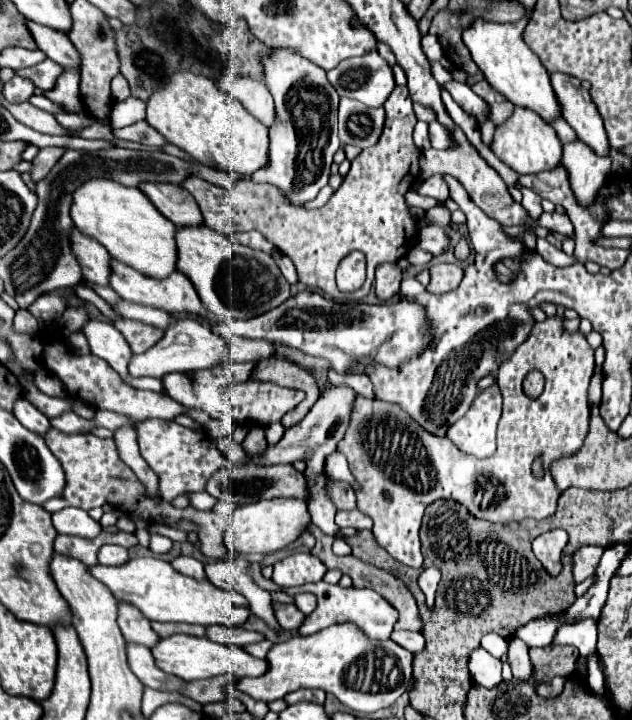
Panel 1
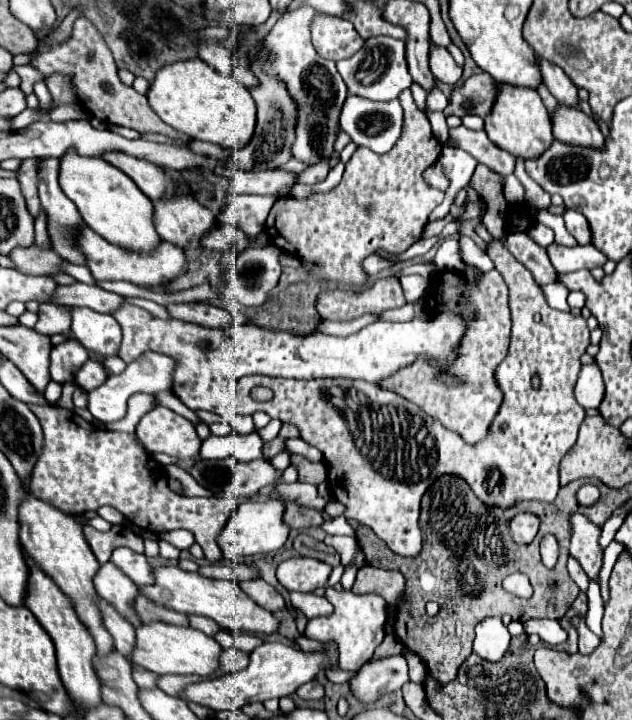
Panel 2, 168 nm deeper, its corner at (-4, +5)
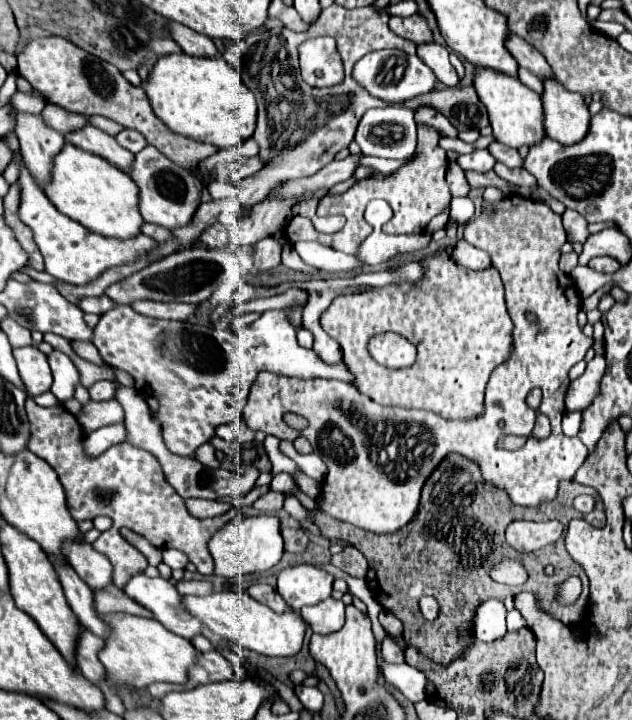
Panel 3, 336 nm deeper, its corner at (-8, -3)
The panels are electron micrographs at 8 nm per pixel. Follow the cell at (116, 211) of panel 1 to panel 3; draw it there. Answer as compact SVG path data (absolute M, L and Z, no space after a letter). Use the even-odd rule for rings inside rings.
M69 142L55 158L45 194L61 214L73 218L95 234L119 240L141 234L143 218L139 212L139 188L135 182L125 172L119 172L119 168L113 168L113 164L107 164L107 160L99 160L99 156L91 156L91 152L83 152Z

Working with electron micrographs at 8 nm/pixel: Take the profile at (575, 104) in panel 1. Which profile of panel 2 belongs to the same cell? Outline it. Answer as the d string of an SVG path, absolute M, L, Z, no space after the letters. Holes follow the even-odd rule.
M541 56L537 58L537 64L539 64L539 70L541 70L541 78L543 78L543 84L549 88L549 92L557 98L559 104L571 104L571 106L577 106L579 102L579 96L577 96L577 88L575 84L565 76L565 72L551 64L549 60L543 60Z

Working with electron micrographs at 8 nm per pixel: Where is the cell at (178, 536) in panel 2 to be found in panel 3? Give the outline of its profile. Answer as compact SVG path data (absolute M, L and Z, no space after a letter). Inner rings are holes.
M167 548L167 550L163 550L163 562L175 570L175 568L185 568L187 562L189 562L189 558L187 558L187 554L181 552L181 550Z

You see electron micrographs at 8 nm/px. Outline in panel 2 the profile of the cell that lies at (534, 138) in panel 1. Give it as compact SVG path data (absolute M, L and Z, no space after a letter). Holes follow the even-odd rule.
M497 82L497 96L495 96L495 108L491 108L489 116L485 118L485 132L491 142L495 142L499 148L509 150L513 156L523 158L537 158L541 152L545 152L551 146L553 132L551 132L551 118L547 108L543 108L543 102L533 88L513 86L513 84L501 84Z

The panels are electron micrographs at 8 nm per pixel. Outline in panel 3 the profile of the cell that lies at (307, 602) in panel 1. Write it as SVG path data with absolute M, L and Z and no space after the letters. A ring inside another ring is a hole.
M327 598L315 606L305 606L299 614L317 634L331 634L345 624L345 604L333 598Z

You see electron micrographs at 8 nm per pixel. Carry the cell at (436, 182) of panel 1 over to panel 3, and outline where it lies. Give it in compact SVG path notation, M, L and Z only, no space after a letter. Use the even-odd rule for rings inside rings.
M475 150L473 154L459 156L457 164L461 170L473 170L473 172L489 172L495 166L495 158L487 150Z

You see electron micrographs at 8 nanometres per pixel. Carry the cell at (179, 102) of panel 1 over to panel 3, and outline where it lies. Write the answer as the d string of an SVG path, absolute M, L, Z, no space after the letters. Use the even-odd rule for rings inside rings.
M187 54L161 56L143 88L155 116L181 136L217 148L235 148L255 132L255 96L247 90L235 68L231 68L225 58L193 58Z

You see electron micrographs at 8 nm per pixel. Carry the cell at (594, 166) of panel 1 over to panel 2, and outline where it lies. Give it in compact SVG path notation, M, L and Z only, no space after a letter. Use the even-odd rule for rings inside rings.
M559 104L555 108L553 122L553 136L571 146L587 146L587 148L603 148L603 134L595 120L581 112L577 106Z

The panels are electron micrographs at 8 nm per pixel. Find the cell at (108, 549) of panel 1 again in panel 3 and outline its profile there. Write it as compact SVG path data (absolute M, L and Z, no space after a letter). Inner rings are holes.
M137 572L123 590L135 598L135 602L151 610L155 620L161 622L167 630L189 640L201 634L201 622L195 620L195 616L191 616L183 606L179 606L177 588L165 578L149 578L145 572Z

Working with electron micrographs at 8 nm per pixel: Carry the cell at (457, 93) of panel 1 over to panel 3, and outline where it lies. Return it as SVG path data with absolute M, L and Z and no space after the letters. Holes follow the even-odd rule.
M437 42L431 44L421 44L417 46L417 56L433 70L433 74L437 76L439 82L443 82L445 86L457 86L459 84L459 76L455 72L455 68L449 62L449 50Z

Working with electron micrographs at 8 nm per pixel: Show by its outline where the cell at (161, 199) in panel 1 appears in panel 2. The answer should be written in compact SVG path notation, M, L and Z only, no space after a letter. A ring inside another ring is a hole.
M103 152L103 160L123 170L141 188L141 192L149 196L151 200L159 200L165 192L171 192L175 188L173 180L167 178L165 172L151 162L139 160L123 152Z

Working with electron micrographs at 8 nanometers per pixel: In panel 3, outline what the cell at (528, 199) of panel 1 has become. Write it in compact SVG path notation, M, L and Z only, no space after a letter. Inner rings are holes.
M491 142L487 150L491 152L491 156L495 156L497 162L505 164L507 168L519 168L519 166L523 166L523 160L521 160L519 152L513 150L513 148L507 148L507 146L499 144L499 142Z

